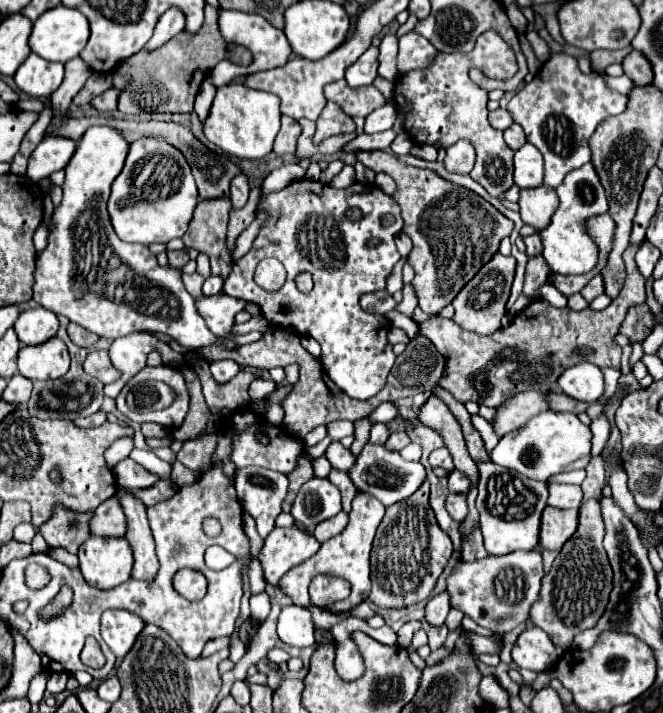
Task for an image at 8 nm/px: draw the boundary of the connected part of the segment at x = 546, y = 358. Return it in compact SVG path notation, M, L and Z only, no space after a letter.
M639 244L629 246L623 254L627 280L621 296L601 312L595 312L591 308L575 312L569 308L555 308L545 300L537 300L531 302L523 312L519 312L507 328L501 328L491 336L467 332L453 320L441 316L431 316L429 320L425 320L419 326L419 334L429 338L429 342L433 342L433 346L447 360L449 374L441 378L439 384L463 404L473 400L489 408L499 408L507 398L523 390L549 390L551 386L555 386L563 370L579 362L591 362L599 368L619 368L621 346L617 346L615 336L627 308L645 302L645 278L639 274L633 260L637 248Z

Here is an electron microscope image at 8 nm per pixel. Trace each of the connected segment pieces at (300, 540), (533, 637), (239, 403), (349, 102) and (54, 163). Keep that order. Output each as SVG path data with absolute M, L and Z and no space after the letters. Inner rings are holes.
M295 526L275 528L259 552L259 562L267 584L279 588L279 580L285 572L305 562L319 550L319 542L313 534L305 534Z
M527 626L519 634L519 638L513 646L513 662L519 668L527 668L527 670L535 670L535 672L553 668L561 654L563 654L563 650L559 646L555 646L549 640L549 636L537 626Z
M198 360L193 368L199 376L202 393L211 412L219 412L219 408L229 408L231 412L237 412L237 410L243 410L245 406L249 406L247 388L249 388L249 382L253 380L251 374L241 370L231 382L227 382L225 386L217 386L217 382L213 380L210 373L208 362Z
M345 80L333 82L325 86L325 98L329 102L337 102L345 114L349 116L367 116L373 110L385 106L389 100L383 98L375 86L361 86L361 88L349 88Z
M57 136L43 138L41 144L29 156L29 166L25 176L33 182L39 182L41 178L47 178L53 172L63 170L75 152L75 146L77 142L67 138L57 138Z

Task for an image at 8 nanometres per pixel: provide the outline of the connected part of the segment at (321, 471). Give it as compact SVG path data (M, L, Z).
M325 456L311 460L311 464L313 464L313 470L315 470L315 476L327 478L327 474L329 474L329 470L331 470L331 464L329 464L329 460L327 460Z

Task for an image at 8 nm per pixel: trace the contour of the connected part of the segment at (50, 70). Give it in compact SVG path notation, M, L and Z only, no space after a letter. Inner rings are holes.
M37 54L29 58L15 72L15 84L21 92L33 98L49 98L63 82L63 64L43 60Z

